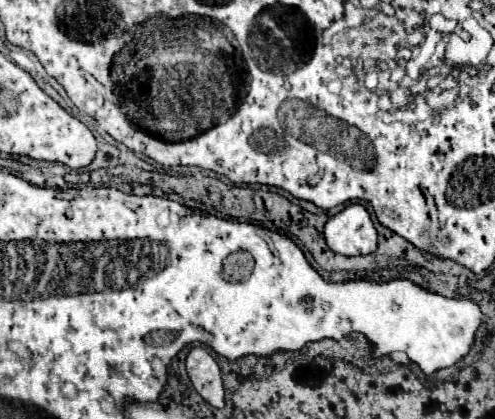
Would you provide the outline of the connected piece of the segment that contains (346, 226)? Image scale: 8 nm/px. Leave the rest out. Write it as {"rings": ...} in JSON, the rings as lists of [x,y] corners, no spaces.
{"rings":[[[349,204],[325,224],[327,246],[343,256],[367,256],[377,250],[377,232],[361,204]]]}

